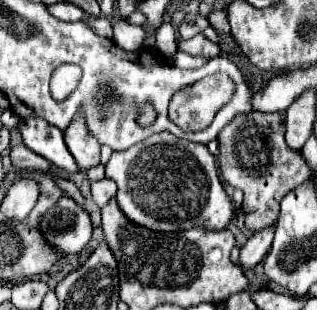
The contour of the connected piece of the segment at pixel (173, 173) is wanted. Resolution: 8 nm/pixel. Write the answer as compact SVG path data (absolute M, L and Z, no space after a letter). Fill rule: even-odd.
M167 131L135 143L127 151L117 151L105 165L109 179L117 183L117 203L121 213L135 225L151 231L183 231L203 227L219 231L233 219L231 201L221 187L213 155L205 145L179 139ZM133 165L133 173L131 171Z

